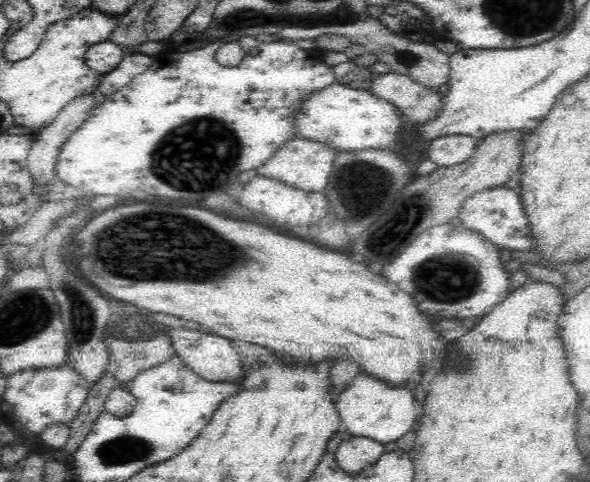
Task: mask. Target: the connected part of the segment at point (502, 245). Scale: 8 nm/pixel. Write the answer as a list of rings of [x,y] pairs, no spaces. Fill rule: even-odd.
[[[499,186],[476,192],[470,198],[466,198],[456,217],[456,222],[464,225],[468,230],[482,234],[494,246],[500,249],[535,251],[532,231],[528,224],[528,218],[524,214],[521,198],[518,190],[512,186]]]

